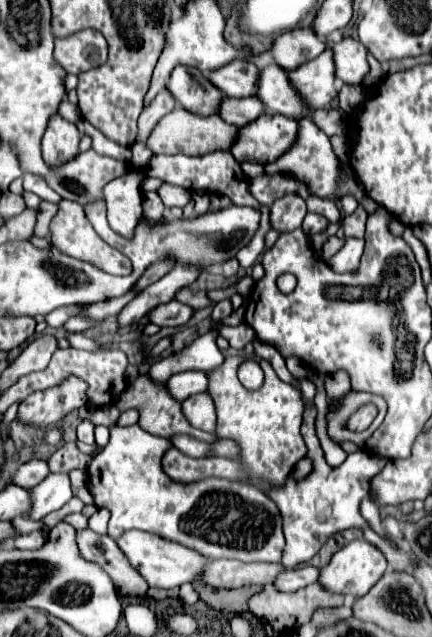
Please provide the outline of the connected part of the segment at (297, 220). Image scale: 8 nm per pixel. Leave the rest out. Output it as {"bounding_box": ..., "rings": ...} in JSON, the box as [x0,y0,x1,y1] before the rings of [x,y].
{"bounding_box":[272,194,306,232],"rings":[[[288,194],[278,198],[272,204],[272,228],[280,230],[280,232],[290,232],[294,228],[298,228],[306,216],[306,202],[304,198],[300,198],[298,194]]]}

